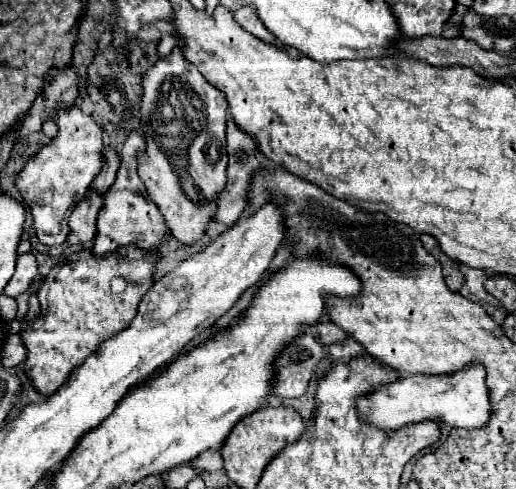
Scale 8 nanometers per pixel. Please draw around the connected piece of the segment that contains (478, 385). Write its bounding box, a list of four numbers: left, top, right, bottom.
[357,363,493,431]

